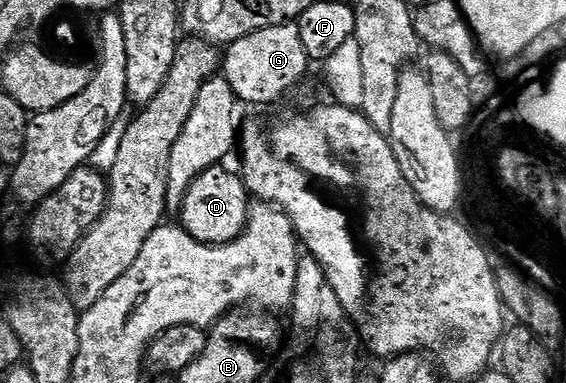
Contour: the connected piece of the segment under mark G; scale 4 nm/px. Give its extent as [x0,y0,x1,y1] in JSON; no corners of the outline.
[222,22,310,106]

